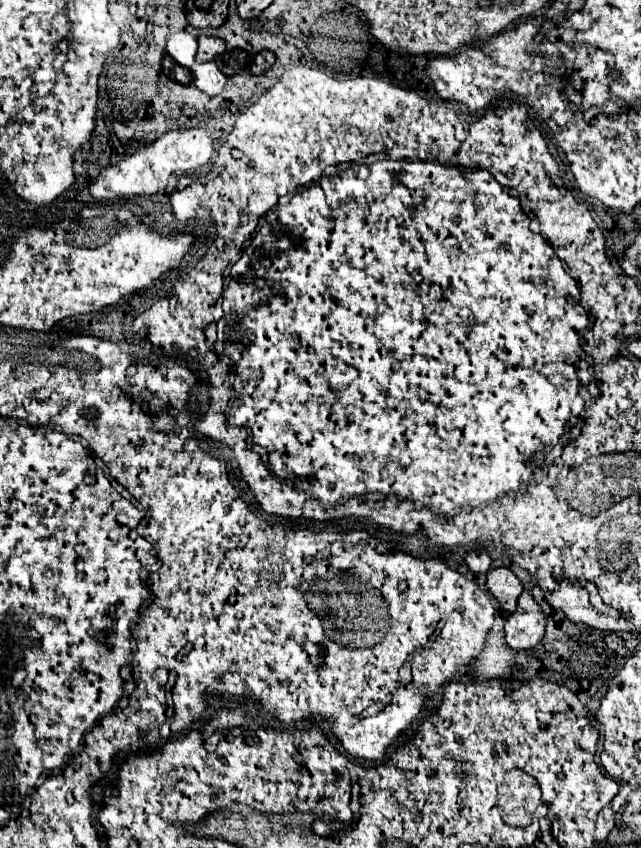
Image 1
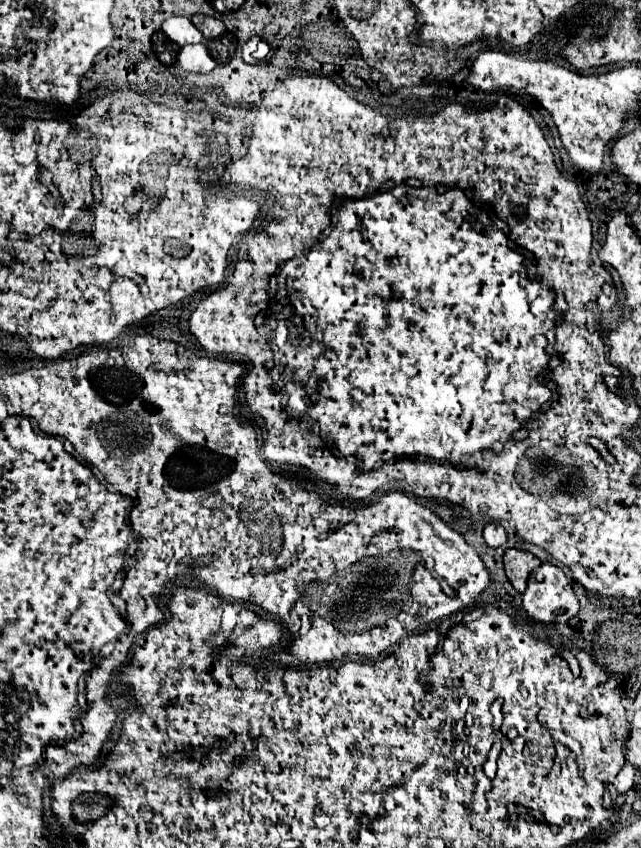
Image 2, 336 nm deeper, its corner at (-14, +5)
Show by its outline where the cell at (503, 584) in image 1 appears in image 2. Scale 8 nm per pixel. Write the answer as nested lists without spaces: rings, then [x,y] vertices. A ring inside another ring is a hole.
[[[507,549],[505,557],[503,557],[503,563],[505,563],[505,573],[507,573],[511,585],[519,593],[525,591],[531,571],[541,565],[541,561],[533,553],[521,551],[521,549]]]

